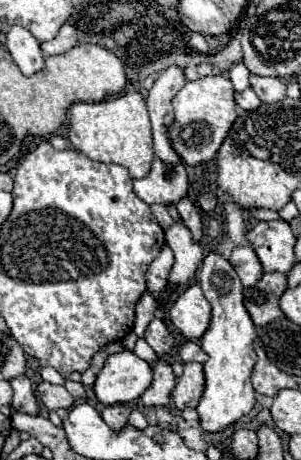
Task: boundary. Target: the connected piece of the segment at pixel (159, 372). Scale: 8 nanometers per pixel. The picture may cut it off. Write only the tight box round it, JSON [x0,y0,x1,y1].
[139,361,175,407]

